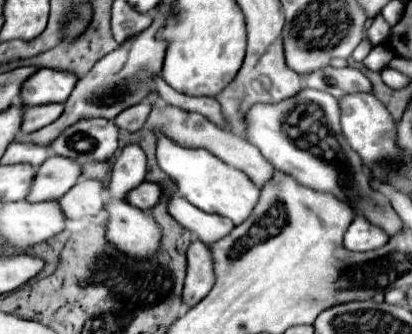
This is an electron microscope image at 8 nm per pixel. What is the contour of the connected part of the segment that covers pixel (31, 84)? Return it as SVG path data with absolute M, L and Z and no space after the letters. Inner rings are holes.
M40 69L26 81L26 85L22 85L20 103L26 103L26 107L66 103L74 85L76 85L76 75L68 71Z

